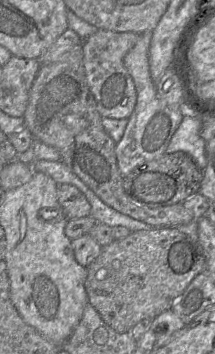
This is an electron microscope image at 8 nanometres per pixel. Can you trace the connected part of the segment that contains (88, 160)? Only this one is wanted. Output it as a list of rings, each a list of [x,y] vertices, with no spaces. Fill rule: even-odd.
[[[82,44],[64,54],[60,61],[41,65],[23,116],[34,139],[56,148],[71,171],[114,210],[153,227],[184,225],[196,220],[182,203],[148,208],[135,204],[126,193],[115,152],[117,143],[105,131],[86,82]]]

